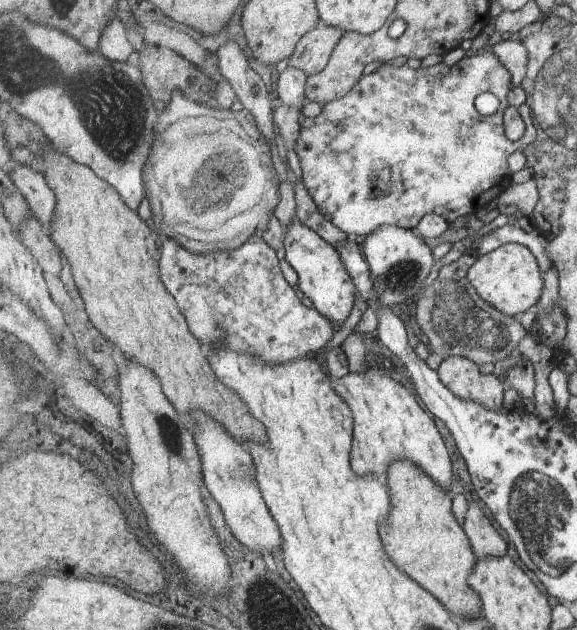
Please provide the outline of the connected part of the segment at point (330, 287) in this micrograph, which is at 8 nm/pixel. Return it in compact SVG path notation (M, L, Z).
M297 213L289 224L284 242L285 260L298 275L297 284L300 290L313 301L315 309L339 327L353 310L356 292L356 284L349 276L340 252L320 233L301 222Z

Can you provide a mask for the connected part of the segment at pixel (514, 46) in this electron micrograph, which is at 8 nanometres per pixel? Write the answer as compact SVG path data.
M503 40L493 46L493 52L501 59L505 68L512 72L514 86L522 86L527 76L529 51L522 40Z

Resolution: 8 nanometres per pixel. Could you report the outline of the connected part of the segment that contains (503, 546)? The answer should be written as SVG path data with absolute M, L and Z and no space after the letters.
M468 498L468 509L463 522L465 532L475 549L476 556L483 560L489 556L505 556L507 554L507 542L497 532L497 528L491 524L483 508L472 499Z

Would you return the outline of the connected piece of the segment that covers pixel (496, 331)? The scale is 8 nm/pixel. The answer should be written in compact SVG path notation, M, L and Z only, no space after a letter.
M455 260L449 266L443 266L441 276L437 278L433 285L424 290L417 302L417 322L427 334L431 349L443 360L451 355L467 357L469 360L479 364L487 362L495 363L499 360L509 360L510 356L519 353L521 340L529 334L519 322L518 316L505 315L489 304L477 292L475 286L471 285L467 278L469 268L473 266L473 260Z

